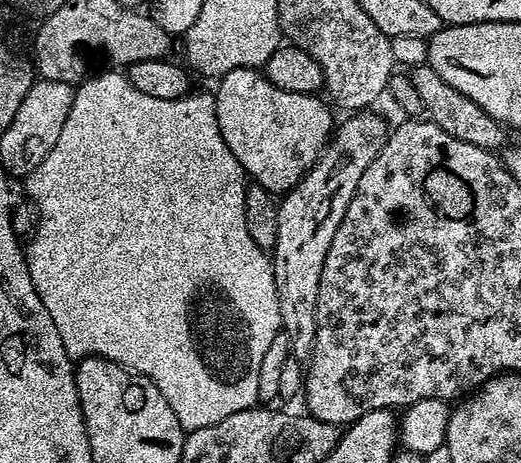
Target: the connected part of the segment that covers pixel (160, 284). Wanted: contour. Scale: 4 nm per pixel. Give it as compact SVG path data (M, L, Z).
M94 73L74 89L71 112L67 112L59 141L51 152L47 152L47 160L43 160L43 164L24 179L25 194L41 213L37 218L37 235L30 240L29 246L27 242L25 250L31 284L35 284L35 292L39 292L43 308L47 308L51 315L55 332L59 332L59 340L63 340L63 348L67 348L69 358L103 358L125 370L132 370L134 374L150 378L155 388L163 392L167 404L171 404L171 412L175 412L175 420L179 420L182 430L207 428L227 416L235 416L235 412L251 410L258 405L259 360L263 360L271 340L282 333L273 264L270 255L260 250L251 236L247 236L247 175L219 132L214 95L190 92L184 98L155 100L155 96L143 96L143 92L136 90L124 73L119 73Z

